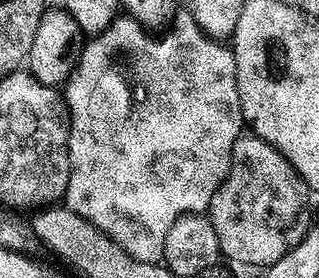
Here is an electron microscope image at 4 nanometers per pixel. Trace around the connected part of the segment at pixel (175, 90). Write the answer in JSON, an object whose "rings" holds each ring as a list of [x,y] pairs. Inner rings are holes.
{"rings":[[[119,16],[106,31],[95,36],[79,52],[75,71],[65,83],[65,101],[69,115],[69,184],[65,195],[65,206],[77,216],[83,217],[105,236],[112,238],[129,256],[141,262],[159,262],[165,248],[165,236],[173,228],[173,220],[183,214],[202,214],[210,211],[211,201],[220,184],[231,170],[233,144],[241,136],[245,123],[241,104],[237,96],[235,80],[235,57],[222,41],[210,39],[195,22],[176,21],[175,30],[168,29],[160,42],[147,38],[148,33],[129,16]]]}

